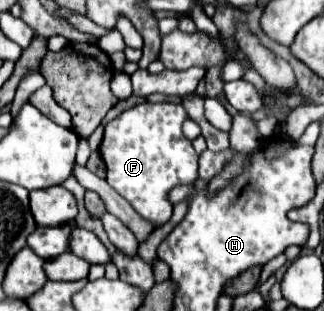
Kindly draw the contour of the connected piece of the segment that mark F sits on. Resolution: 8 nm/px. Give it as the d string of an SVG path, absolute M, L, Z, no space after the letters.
M177 103L135 105L107 123L99 147L101 159L107 165L107 183L155 227L161 227L171 219L173 205L167 199L167 191L175 185L193 183L197 179L199 155L181 131L187 117L187 111Z

